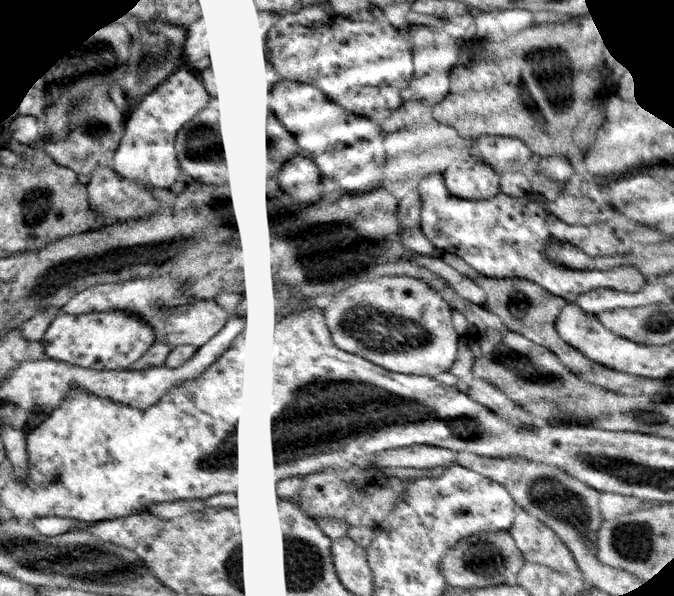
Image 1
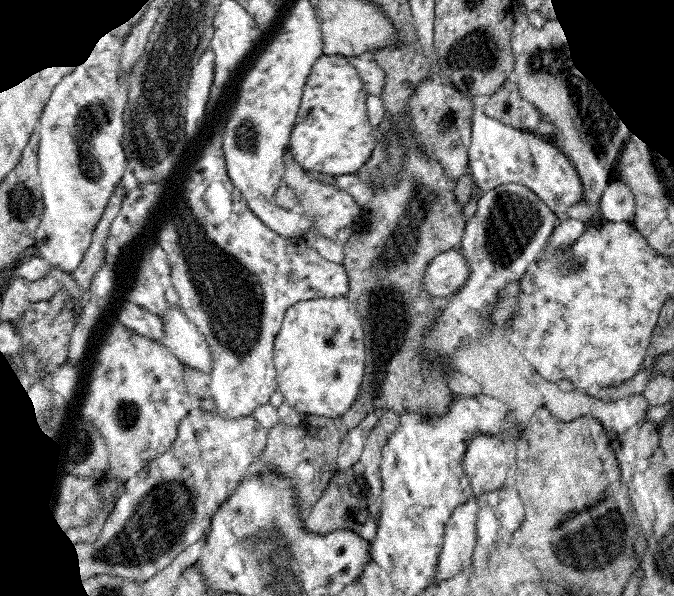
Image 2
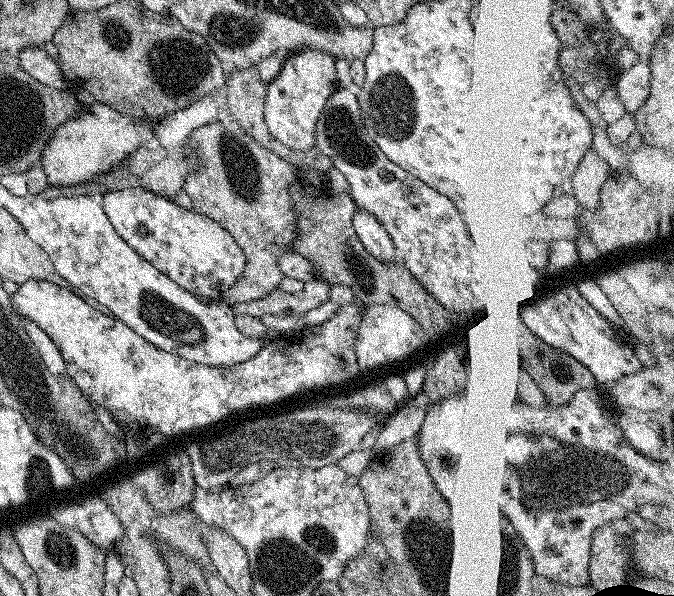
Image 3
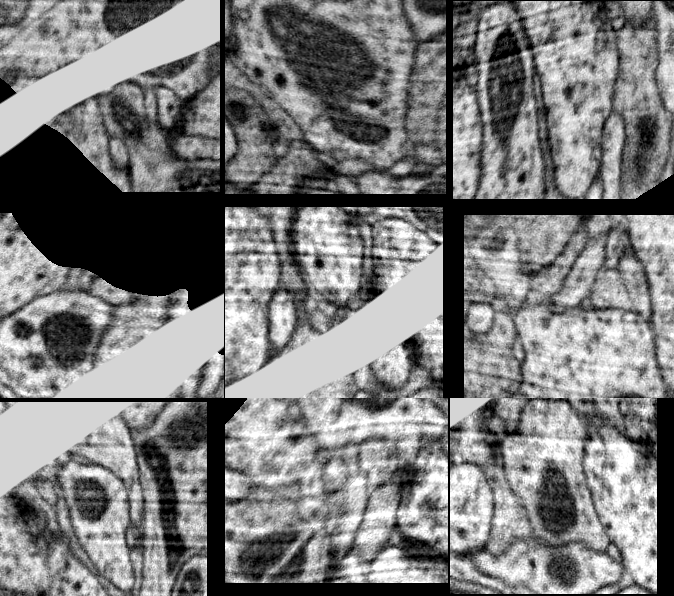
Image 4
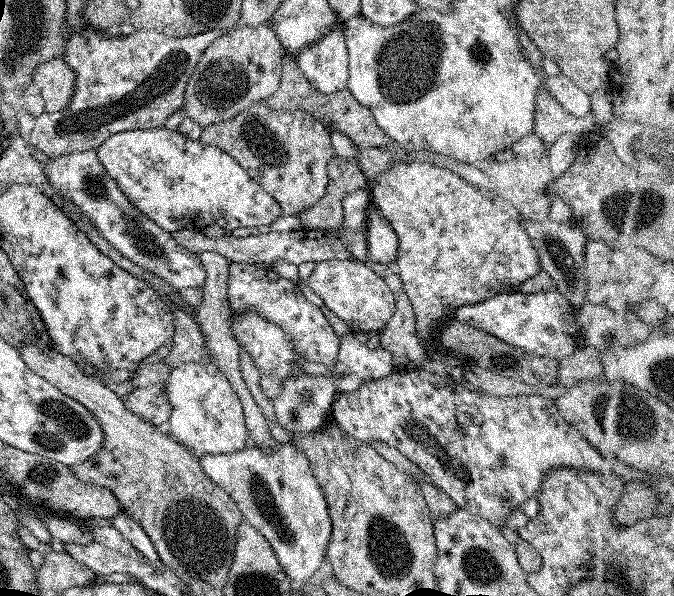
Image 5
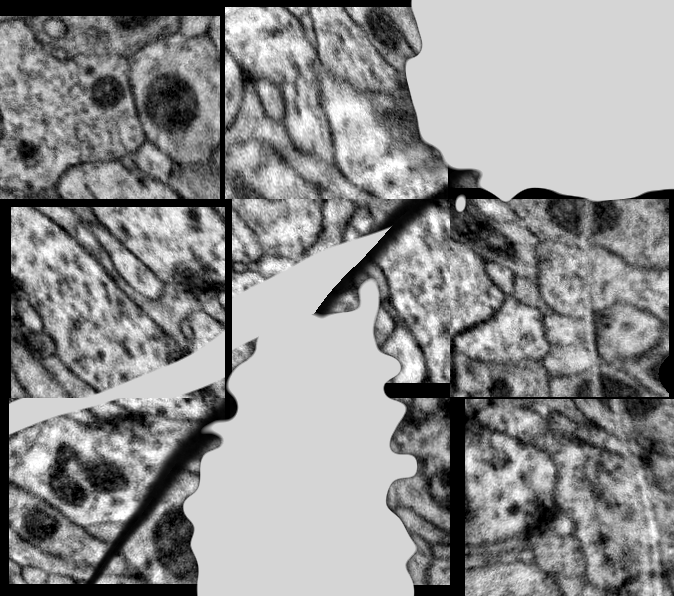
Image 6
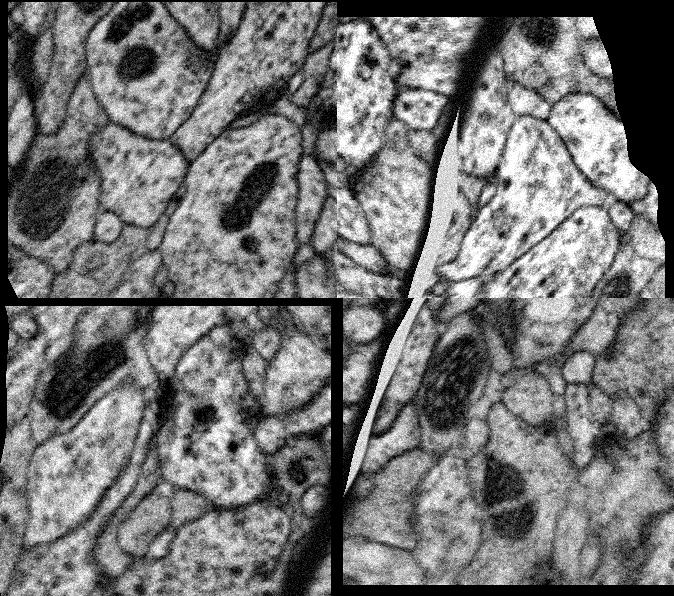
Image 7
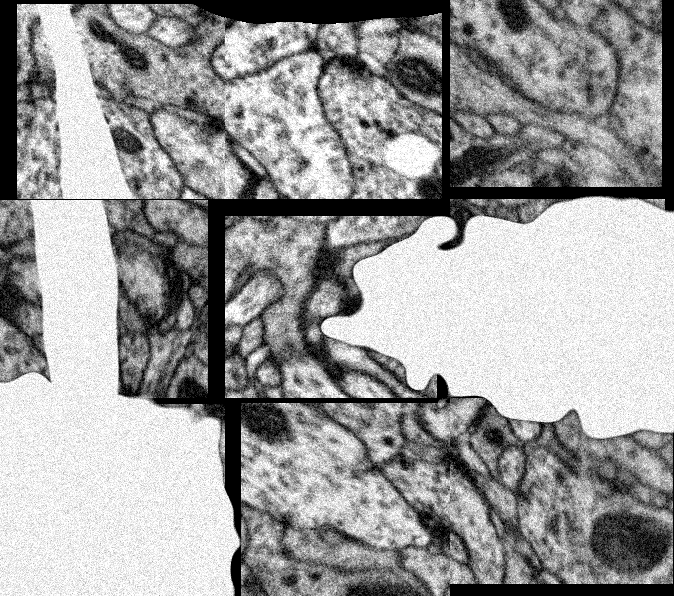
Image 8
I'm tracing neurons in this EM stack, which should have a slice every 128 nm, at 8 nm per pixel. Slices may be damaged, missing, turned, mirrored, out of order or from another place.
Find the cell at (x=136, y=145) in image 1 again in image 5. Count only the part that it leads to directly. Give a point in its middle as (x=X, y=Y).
(x=326, y=64)

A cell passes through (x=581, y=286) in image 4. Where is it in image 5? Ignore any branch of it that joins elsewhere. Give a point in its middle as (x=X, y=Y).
(x=551, y=121)

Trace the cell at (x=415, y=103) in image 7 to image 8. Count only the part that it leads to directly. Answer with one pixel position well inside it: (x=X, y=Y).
(x=167, y=213)

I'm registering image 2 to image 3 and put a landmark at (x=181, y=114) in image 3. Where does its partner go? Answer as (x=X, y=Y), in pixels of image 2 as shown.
(x=450, y=75)

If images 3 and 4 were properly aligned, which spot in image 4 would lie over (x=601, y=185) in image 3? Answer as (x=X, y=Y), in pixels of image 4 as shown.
(x=545, y=279)

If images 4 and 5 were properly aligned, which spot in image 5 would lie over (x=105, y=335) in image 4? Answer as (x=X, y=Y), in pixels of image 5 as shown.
(x=262, y=557)

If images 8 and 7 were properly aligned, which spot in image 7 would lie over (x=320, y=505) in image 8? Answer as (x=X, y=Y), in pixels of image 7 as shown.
(x=185, y=275)

